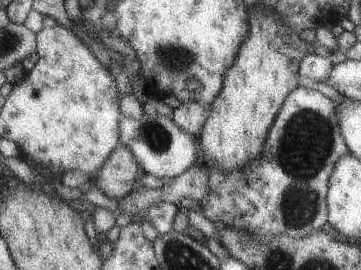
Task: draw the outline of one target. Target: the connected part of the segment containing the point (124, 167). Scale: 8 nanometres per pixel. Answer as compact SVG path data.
M120 143L108 160L92 175L90 188L95 185L108 198L121 201L134 190L138 176L138 162L130 148Z

